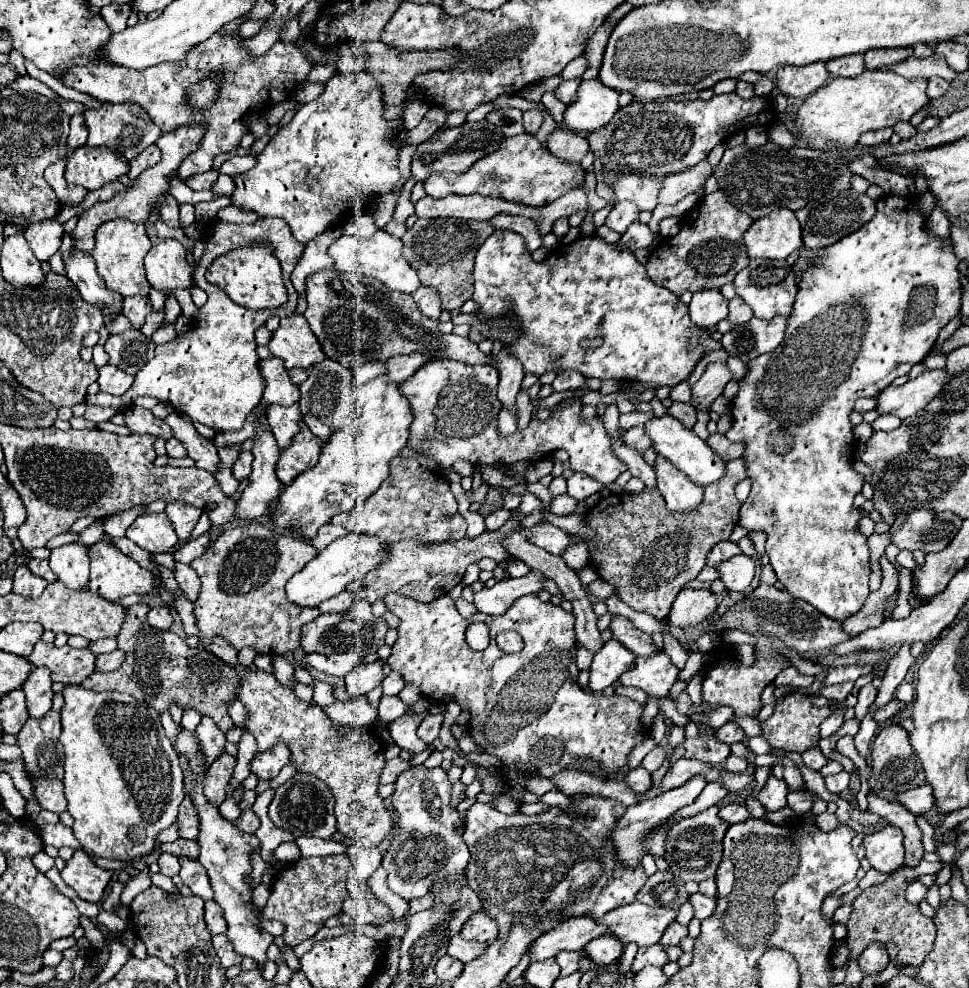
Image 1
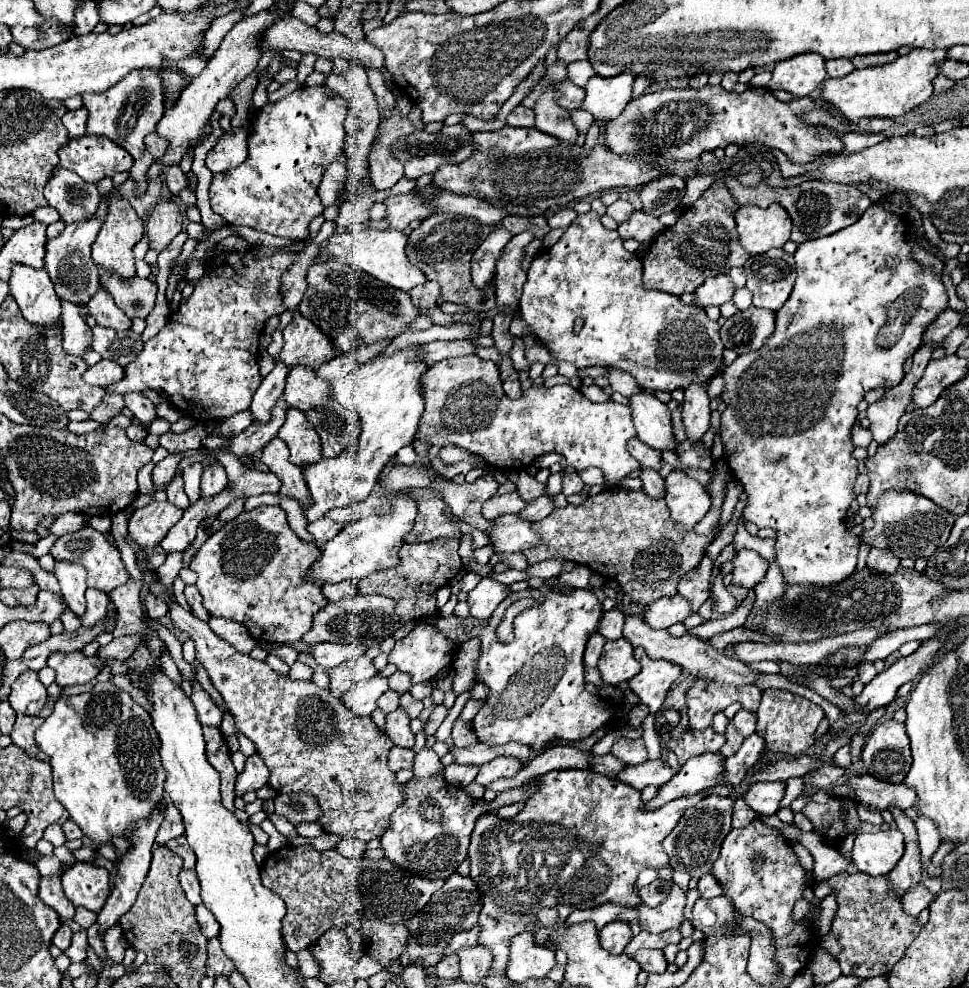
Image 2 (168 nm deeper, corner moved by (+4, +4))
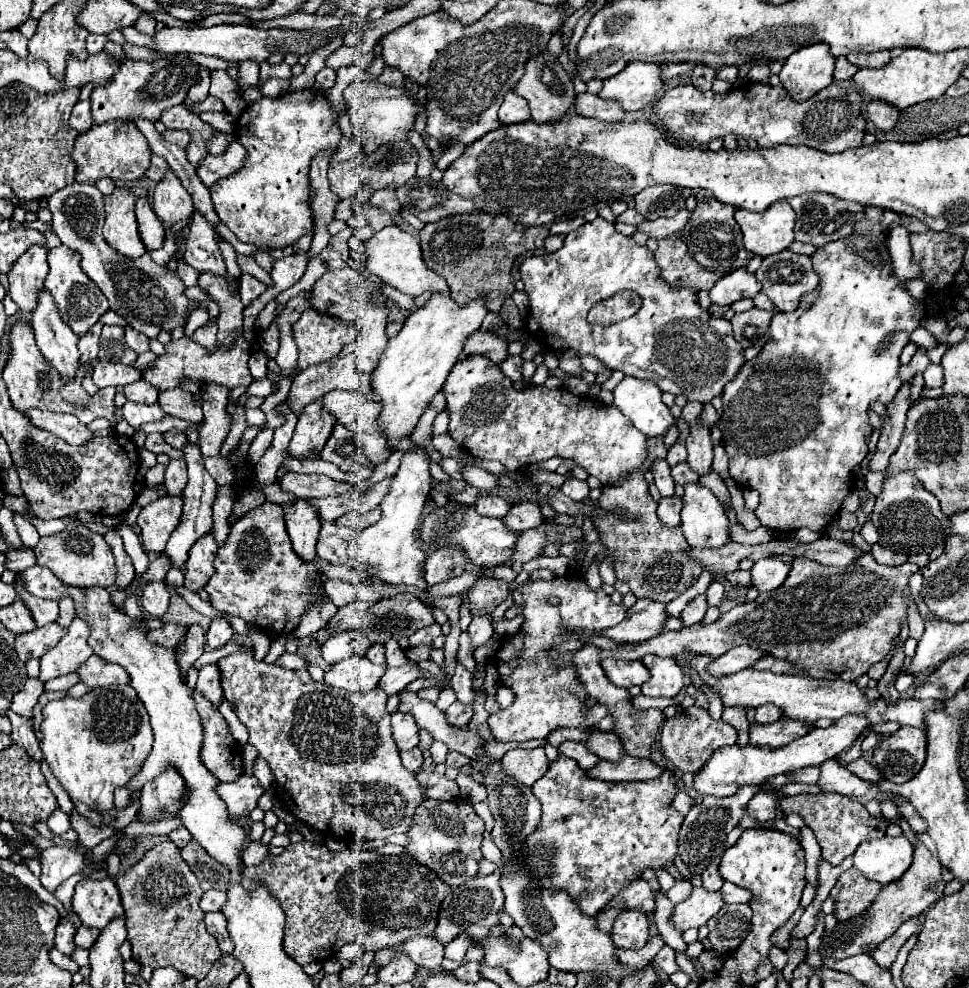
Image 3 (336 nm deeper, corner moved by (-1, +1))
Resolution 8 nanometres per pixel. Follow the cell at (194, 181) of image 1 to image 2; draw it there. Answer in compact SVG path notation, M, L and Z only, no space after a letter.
M177 165L165 167L163 175L165 175L165 183L173 195L179 195L179 191L183 191L183 187L187 187L187 183L189 183L187 175L183 175L183 171Z

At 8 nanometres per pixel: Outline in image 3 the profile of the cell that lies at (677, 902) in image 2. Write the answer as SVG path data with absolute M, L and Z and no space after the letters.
M694 888L688 900L676 904L672 920L678 930L686 932L688 928L704 926L714 914L718 914L722 906L724 906L724 900L720 898L720 892Z

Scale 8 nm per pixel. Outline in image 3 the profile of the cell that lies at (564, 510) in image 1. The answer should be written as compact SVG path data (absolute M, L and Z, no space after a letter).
M534 502L514 504L512 510L504 516L504 524L508 526L508 530L516 530L516 532L528 530L528 528L536 528L542 522L544 522L544 518L542 518L540 506L534 504Z

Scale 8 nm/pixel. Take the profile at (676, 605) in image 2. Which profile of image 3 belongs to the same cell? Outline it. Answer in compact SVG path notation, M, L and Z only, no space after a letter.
M638 600L630 610L628 616L618 624L612 626L600 636L606 636L614 642L642 642L662 632L662 624L668 618L664 612L666 604L652 602L652 600Z

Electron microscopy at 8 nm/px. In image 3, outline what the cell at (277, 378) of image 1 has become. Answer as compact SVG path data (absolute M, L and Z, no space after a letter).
M332 390L324 394L322 404L338 418L340 424L360 438L362 450L374 466L388 460L388 444L384 442L384 434L380 434L378 424L382 410L378 402L368 402L360 392Z

